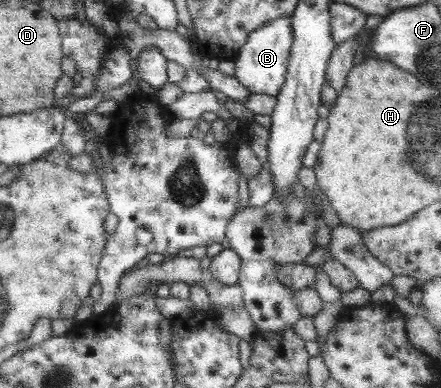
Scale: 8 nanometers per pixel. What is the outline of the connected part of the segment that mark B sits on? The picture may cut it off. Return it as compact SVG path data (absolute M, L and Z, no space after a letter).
M280 17L267 23L266 26L249 34L246 44L241 47L237 58L233 61L225 60L218 62L217 69L221 65L232 66L231 74L240 79L251 93L278 96L286 83L289 60L291 60L291 49L294 46L294 25L292 17Z

